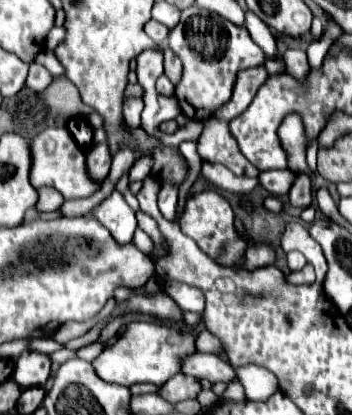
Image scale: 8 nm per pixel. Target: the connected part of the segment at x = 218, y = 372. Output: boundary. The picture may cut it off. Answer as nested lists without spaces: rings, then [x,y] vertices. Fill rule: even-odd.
[[[194,353],[182,361],[182,373],[194,375],[198,379],[208,379],[210,383],[232,383],[238,379],[236,369],[212,353]]]

